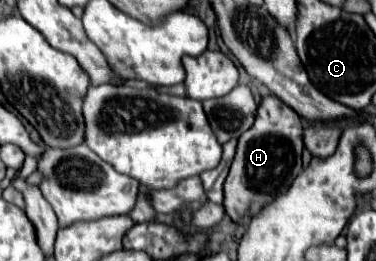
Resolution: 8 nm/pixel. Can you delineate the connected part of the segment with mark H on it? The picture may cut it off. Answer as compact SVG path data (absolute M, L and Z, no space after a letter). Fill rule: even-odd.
M265 95L259 103L251 129L239 137L237 153L225 181L225 211L235 223L249 223L255 213L275 197L285 193L301 173L303 119L275 95Z

